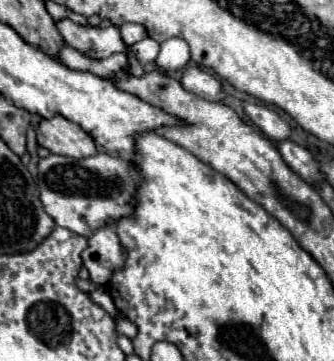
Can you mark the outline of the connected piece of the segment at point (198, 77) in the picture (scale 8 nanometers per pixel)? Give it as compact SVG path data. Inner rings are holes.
M195 65L193 67L187 67L183 71L181 85L187 91L191 91L197 97L207 99L207 101L223 101L225 99L225 91L223 91L221 83L211 73L207 73L205 69L199 69Z

